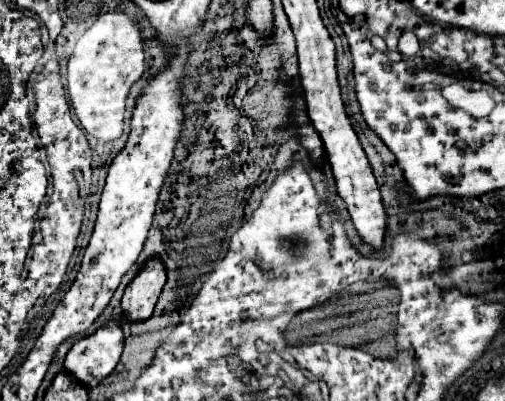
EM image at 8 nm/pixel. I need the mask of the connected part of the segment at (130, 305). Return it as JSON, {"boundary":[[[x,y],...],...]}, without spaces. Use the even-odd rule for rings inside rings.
{"boundary":[[[158,258],[144,264],[138,276],[126,286],[122,296],[122,316],[128,322],[144,322],[152,316],[156,300],[166,282],[164,266]]]}

